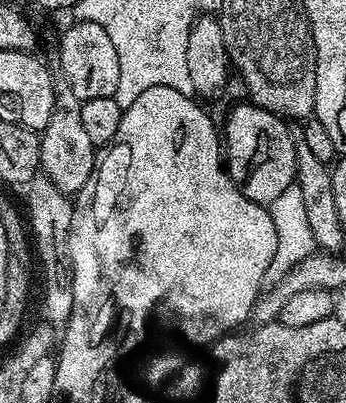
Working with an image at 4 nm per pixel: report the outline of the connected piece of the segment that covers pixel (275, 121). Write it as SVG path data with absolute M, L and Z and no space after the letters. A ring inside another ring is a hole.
M253 103L238 105L230 113L226 121L226 133L224 129L224 161L228 166L230 178L238 184L238 189L248 199L252 199L258 205L269 206L276 195L281 195L288 186L295 184L296 178L296 147L292 143L290 126L276 113L269 113L266 109Z

